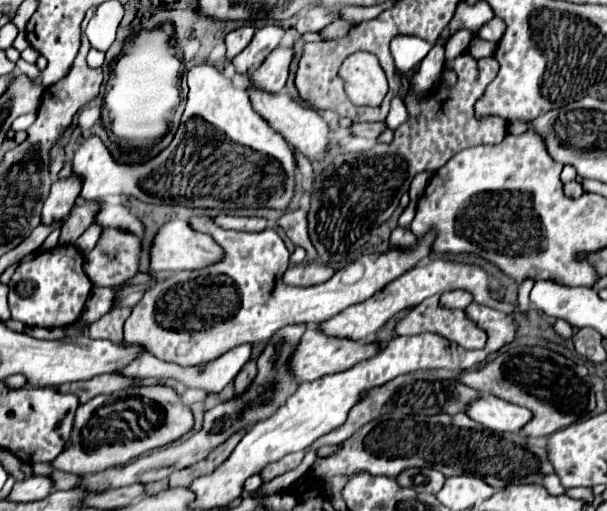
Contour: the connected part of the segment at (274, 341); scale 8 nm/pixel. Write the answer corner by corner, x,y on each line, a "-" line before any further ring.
290,324
290,326
280,328
270,340
262,342
264,350
258,356
258,372
256,372
254,380
250,382
250,386
242,394
232,396
230,400
224,400
224,402
216,404
214,408
210,408
204,416
204,426
196,436
188,438
186,442
170,444
166,448
144,454
144,456
124,464
124,466
110,468
110,470
104,470
100,474
86,474
82,486
88,490
102,492
108,488
122,488
122,486
128,486
134,482
148,484
148,482
164,480
172,474
172,470
180,470
180,468
196,464
198,460
204,460
212,450
216,450
216,446
224,444
232,434
236,434
248,426
254,426
264,418
270,418
280,406
286,404
288,396
292,396
298,388
298,380
290,370
290,358
292,358
304,332
306,332
306,324

